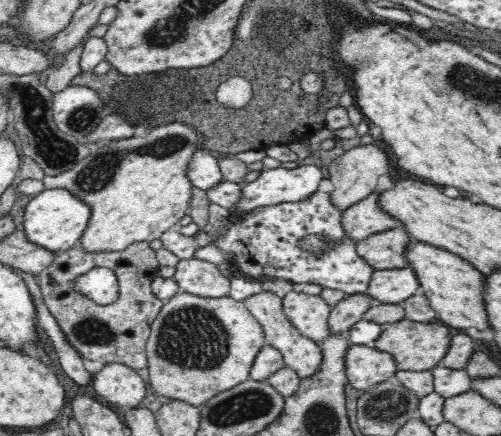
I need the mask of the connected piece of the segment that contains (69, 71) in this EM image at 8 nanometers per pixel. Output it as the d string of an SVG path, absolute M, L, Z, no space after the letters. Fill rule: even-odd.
M96 21L89 29L88 33L84 36L83 41L81 41L78 46L74 46L70 52L67 53L64 58L64 63L57 68L57 66L54 66L54 68L50 68L50 70L46 70L46 74L48 74L48 80L46 82L46 85L50 87L50 90L55 92L61 91L62 89L65 89L68 85L71 84L71 81L76 75L79 75L81 73L80 68L80 58L82 52L84 52L84 46L86 42L92 38L91 32L93 31L93 28L100 24L99 21Z

